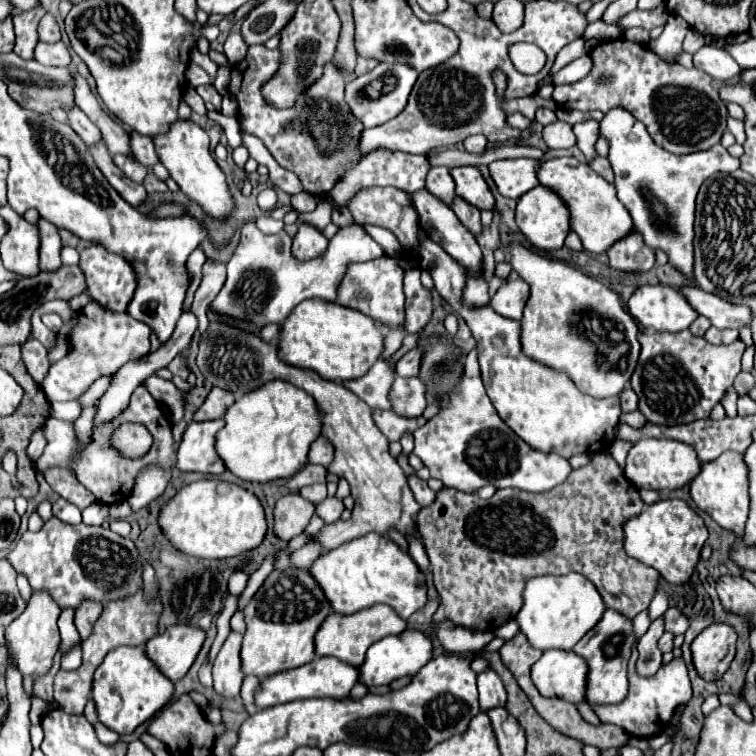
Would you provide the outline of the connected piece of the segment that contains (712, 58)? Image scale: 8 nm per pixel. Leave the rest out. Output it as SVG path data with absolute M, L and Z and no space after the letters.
M712 45L697 51L693 55L693 64L716 80L730 80L740 72L740 66L726 51Z

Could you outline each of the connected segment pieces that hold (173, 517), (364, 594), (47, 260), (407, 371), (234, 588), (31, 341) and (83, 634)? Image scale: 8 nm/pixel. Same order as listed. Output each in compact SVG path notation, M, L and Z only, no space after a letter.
M200 480L184 486L160 512L160 526L172 546L198 558L230 558L262 544L268 524L256 494L222 480Z
M368 534L344 542L340 548L320 554L310 572L316 576L316 584L324 588L328 604L332 604L332 610L338 614L358 612L374 604L388 604L400 618L406 620L426 604L424 574L418 570L414 560L386 536Z
M40 218L38 220L38 232L40 232L40 270L56 270L60 268L60 236L58 228Z
M418 348L406 352L398 362L396 362L396 374L402 376L402 378L412 378L418 374L418 368L420 368L420 358L422 358L422 352Z
M238 570L230 576L230 582L228 582L228 590L230 594L240 594L244 588L246 588L246 582L248 582L248 574L244 570Z
M28 338L22 346L22 360L24 360L28 374L34 378L34 382L42 386L44 376L48 376L48 368L50 368L46 348L36 338Z
M84 600L84 604L80 604L80 608L76 608L74 624L76 624L76 630L82 640L86 640L90 636L92 624L98 620L100 612L102 612L102 604L92 604L92 600Z

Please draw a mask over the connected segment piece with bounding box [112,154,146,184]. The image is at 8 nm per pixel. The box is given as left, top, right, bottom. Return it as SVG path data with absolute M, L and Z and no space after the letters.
M116 154L116 156L112 156L112 160L114 160L114 164L130 178L130 180L134 180L134 182L144 182L144 178L146 178L146 166L142 166L142 164L138 164L134 158L130 158L130 156L122 156L122 154Z

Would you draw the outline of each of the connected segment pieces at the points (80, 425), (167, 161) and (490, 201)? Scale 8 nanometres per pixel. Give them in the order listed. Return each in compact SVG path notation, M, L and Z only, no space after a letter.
M96 400L92 406L86 406L84 410L82 410L82 414L78 416L78 420L76 420L76 434L78 434L78 438L82 440L82 442L88 442L90 440L90 430L92 430L92 426L94 426L94 418L96 418L96 404L98 404L100 400Z
M176 120L168 134L154 136L154 144L156 144L156 152L160 156L160 162L166 166L172 180L210 218L226 220L236 210L236 202L232 198L226 176L224 176L224 172L220 170L220 166L216 164L216 160L210 154L208 134L198 124L194 124L192 120Z
M460 166L452 170L452 178L456 182L456 194L478 210L494 210L494 196L484 182L480 170L476 166Z

